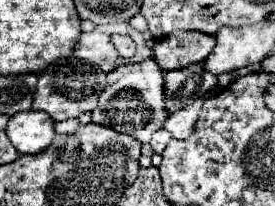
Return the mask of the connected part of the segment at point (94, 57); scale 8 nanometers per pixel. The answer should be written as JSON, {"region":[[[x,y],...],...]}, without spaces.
{"region":[[[99,31],[81,33],[81,37],[75,43],[73,55],[77,59],[89,61],[89,63],[97,63],[107,73],[115,69],[115,59],[119,57],[119,53],[113,47],[109,35],[107,33],[99,33]]]}

